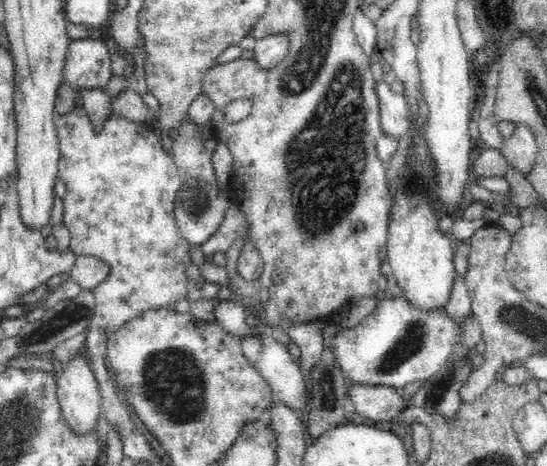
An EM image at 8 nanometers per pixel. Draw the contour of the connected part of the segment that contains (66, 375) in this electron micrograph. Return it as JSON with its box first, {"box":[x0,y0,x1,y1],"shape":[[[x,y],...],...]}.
{"box":[55,353,101,432],"shape":[[[75,353],[63,367],[65,369],[55,375],[62,415],[77,432],[96,431],[101,401],[92,363],[87,361],[87,355]]]}

